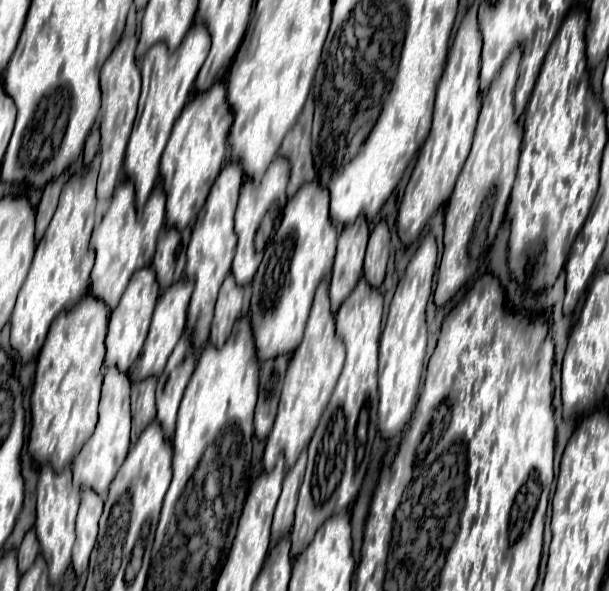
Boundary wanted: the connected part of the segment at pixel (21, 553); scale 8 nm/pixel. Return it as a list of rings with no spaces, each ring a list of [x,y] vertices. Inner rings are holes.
[[[30,528],[26,532],[20,548],[18,548],[18,568],[20,568],[20,572],[26,572],[32,566],[36,554],[38,554],[38,540],[36,540],[36,534],[34,534],[34,528]]]

